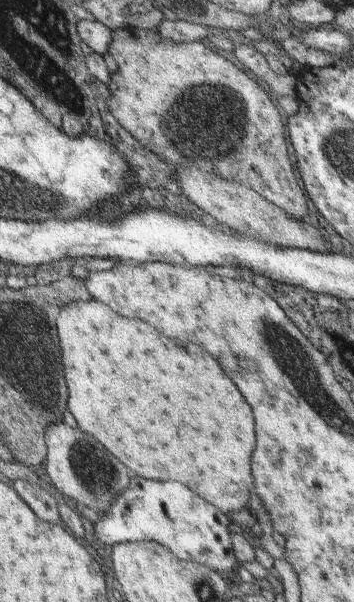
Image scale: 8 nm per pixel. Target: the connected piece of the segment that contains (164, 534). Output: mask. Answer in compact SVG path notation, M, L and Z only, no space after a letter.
M134 477L131 486L115 498L109 511L92 527L106 548L124 542L155 541L185 562L198 562L223 574L239 565L231 541L230 522L219 507L178 481L158 483Z

